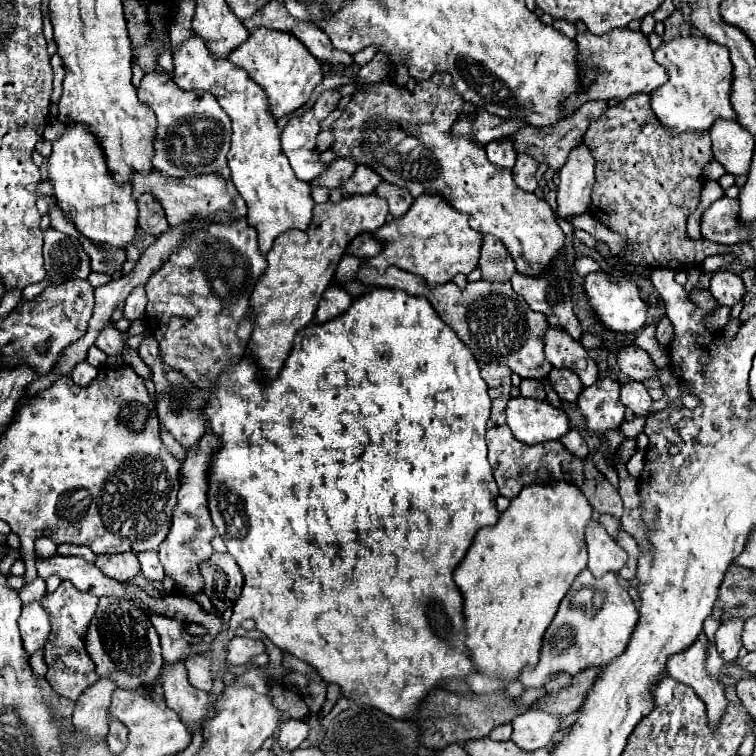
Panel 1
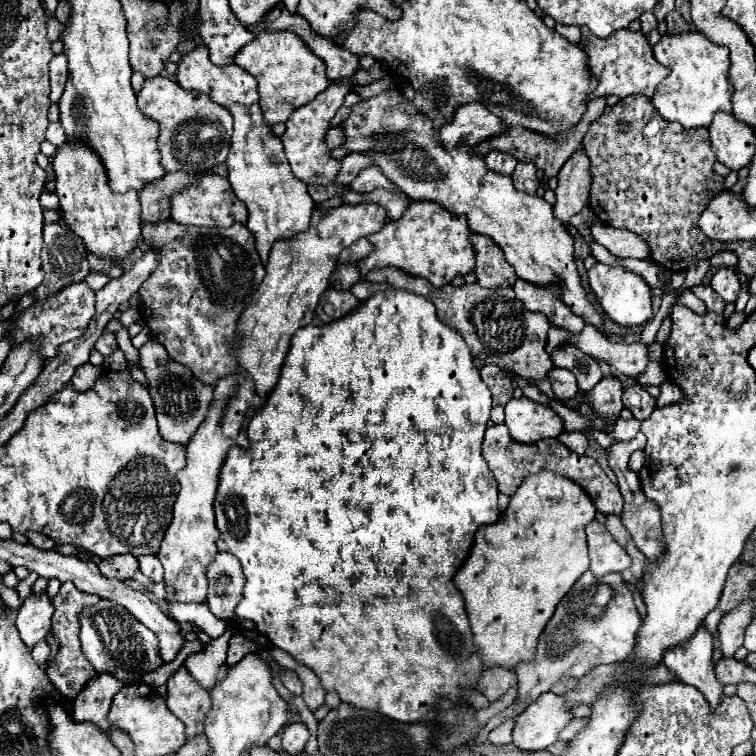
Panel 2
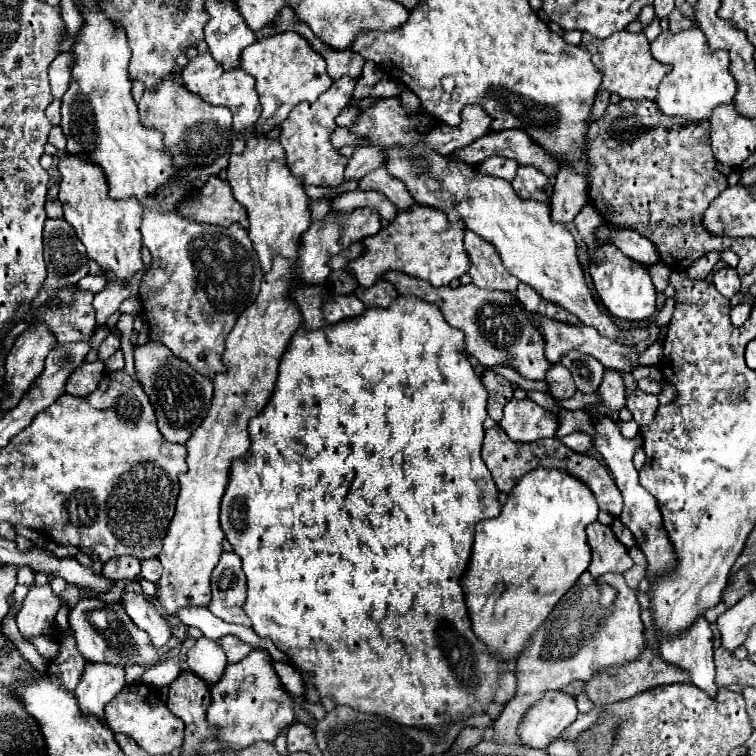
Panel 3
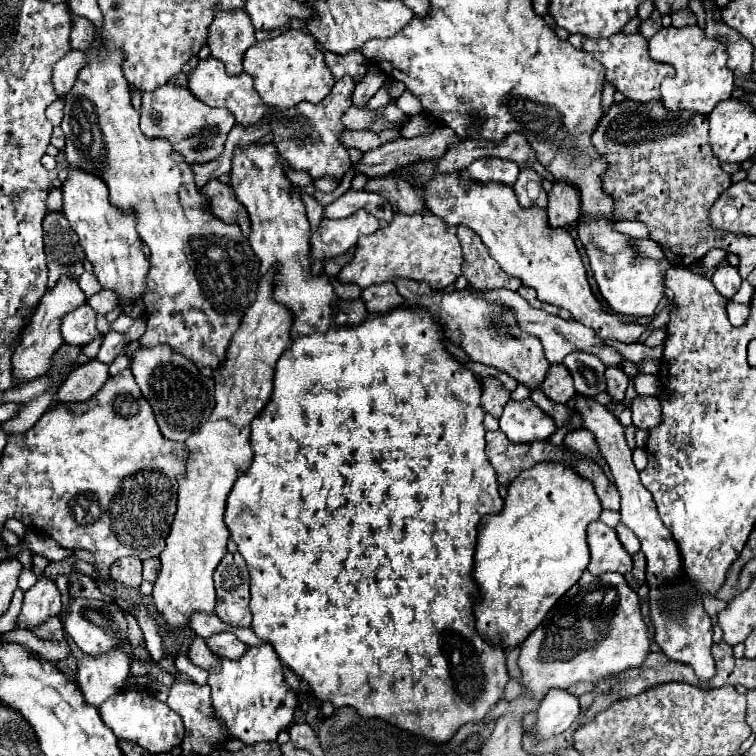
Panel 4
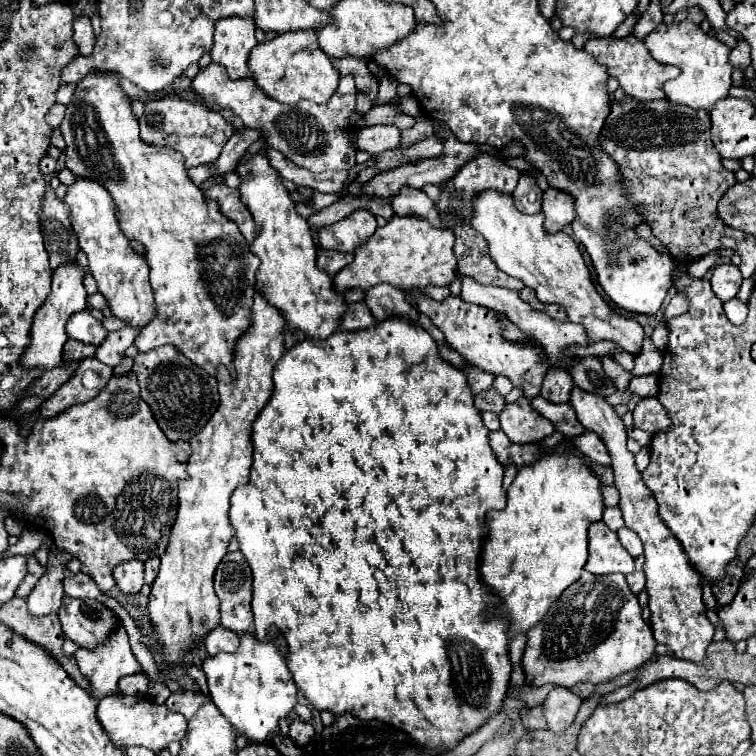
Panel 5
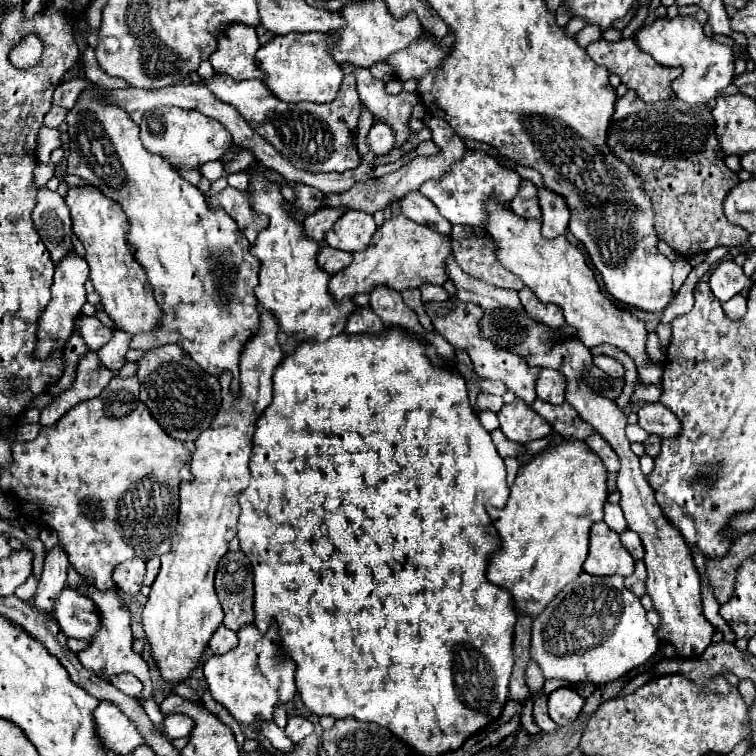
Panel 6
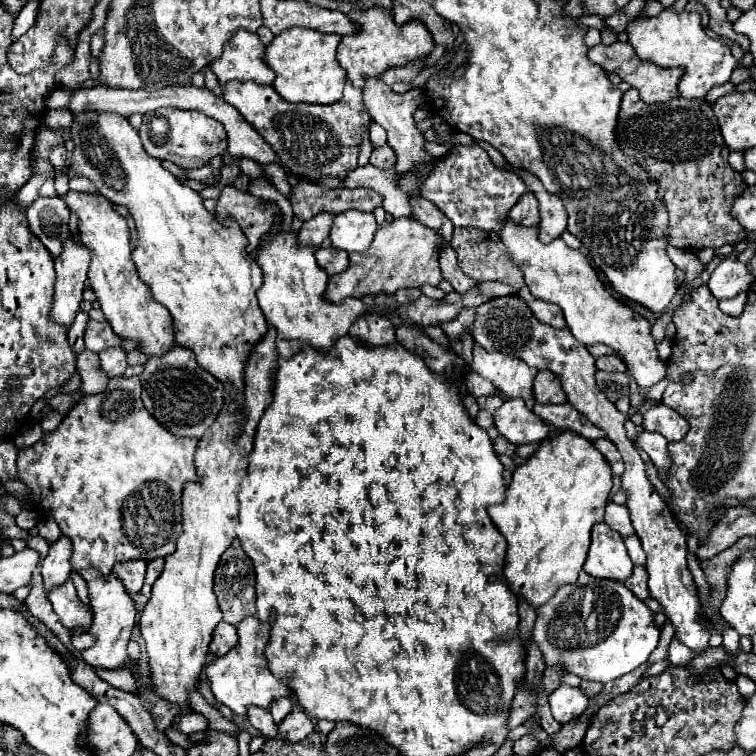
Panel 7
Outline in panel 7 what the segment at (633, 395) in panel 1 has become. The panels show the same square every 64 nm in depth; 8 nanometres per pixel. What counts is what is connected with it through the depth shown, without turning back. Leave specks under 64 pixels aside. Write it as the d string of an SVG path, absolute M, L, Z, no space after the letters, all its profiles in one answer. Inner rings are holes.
M664 404L650 406L644 412L644 424L642 426L650 432L662 434L668 442L678 442L688 432L688 420Z

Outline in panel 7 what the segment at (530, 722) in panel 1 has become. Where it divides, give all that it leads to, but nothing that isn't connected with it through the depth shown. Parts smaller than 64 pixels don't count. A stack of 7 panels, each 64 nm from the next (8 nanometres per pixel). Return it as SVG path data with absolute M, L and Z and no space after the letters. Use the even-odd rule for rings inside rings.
M564 684L550 694L548 702L552 708L552 716L560 724L574 720L588 708L588 696L580 688L572 688L572 686L564 686Z

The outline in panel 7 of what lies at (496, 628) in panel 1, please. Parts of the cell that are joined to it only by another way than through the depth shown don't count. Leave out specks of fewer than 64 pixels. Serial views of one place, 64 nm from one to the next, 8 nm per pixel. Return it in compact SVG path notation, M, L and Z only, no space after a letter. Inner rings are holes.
M558 432L554 438L546 438L544 442L540 442L540 448L514 470L504 500L488 508L490 520L508 540L504 578L510 584L512 592L520 594L528 604L538 608L540 604L546 604L560 586L576 580L586 562L590 546L590 530L596 522L604 520L604 508L608 502L610 488L612 488L610 464L596 450L592 440L578 436L576 432Z

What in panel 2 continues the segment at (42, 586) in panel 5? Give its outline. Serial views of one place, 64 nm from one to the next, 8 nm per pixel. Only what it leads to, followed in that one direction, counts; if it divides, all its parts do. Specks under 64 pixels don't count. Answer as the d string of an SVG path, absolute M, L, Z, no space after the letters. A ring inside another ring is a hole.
M42 592L42 594L30 594L22 608L18 610L16 616L16 628L20 632L20 640L28 646L34 648L36 642L44 640L46 634L50 632L50 618L54 614L52 598Z

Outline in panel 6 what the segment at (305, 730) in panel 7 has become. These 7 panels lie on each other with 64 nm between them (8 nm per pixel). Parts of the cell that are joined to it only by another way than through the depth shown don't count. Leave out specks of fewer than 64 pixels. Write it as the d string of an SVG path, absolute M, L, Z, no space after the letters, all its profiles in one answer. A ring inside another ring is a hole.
M290 716L290 718L288 718L288 724L286 724L286 728L284 728L286 736L288 736L294 744L298 744L298 742L304 740L308 734L312 734L312 730L314 730L314 724L312 724L308 718L304 718L304 716Z

